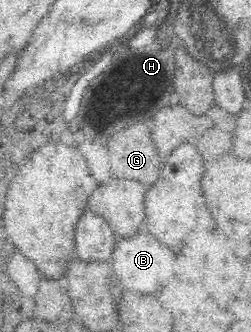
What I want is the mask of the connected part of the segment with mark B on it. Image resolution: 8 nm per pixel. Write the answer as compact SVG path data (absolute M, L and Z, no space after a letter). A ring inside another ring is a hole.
M148 233L122 237L114 243L114 251L112 251L112 267L116 271L116 277L122 281L122 285L128 289L146 291L146 293L160 291L160 285L164 285L166 279L172 277L172 271L176 265L174 261L176 261L174 253ZM162 277L164 277L164 281L162 281Z

